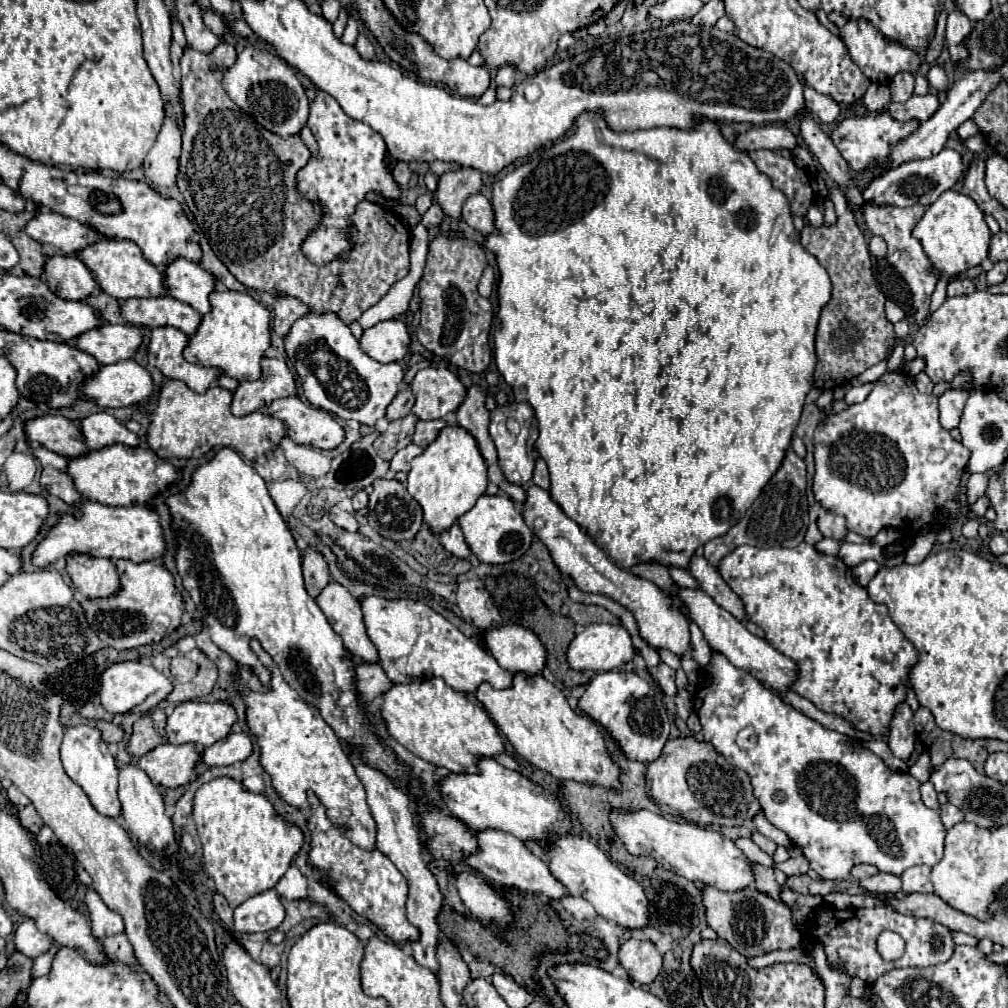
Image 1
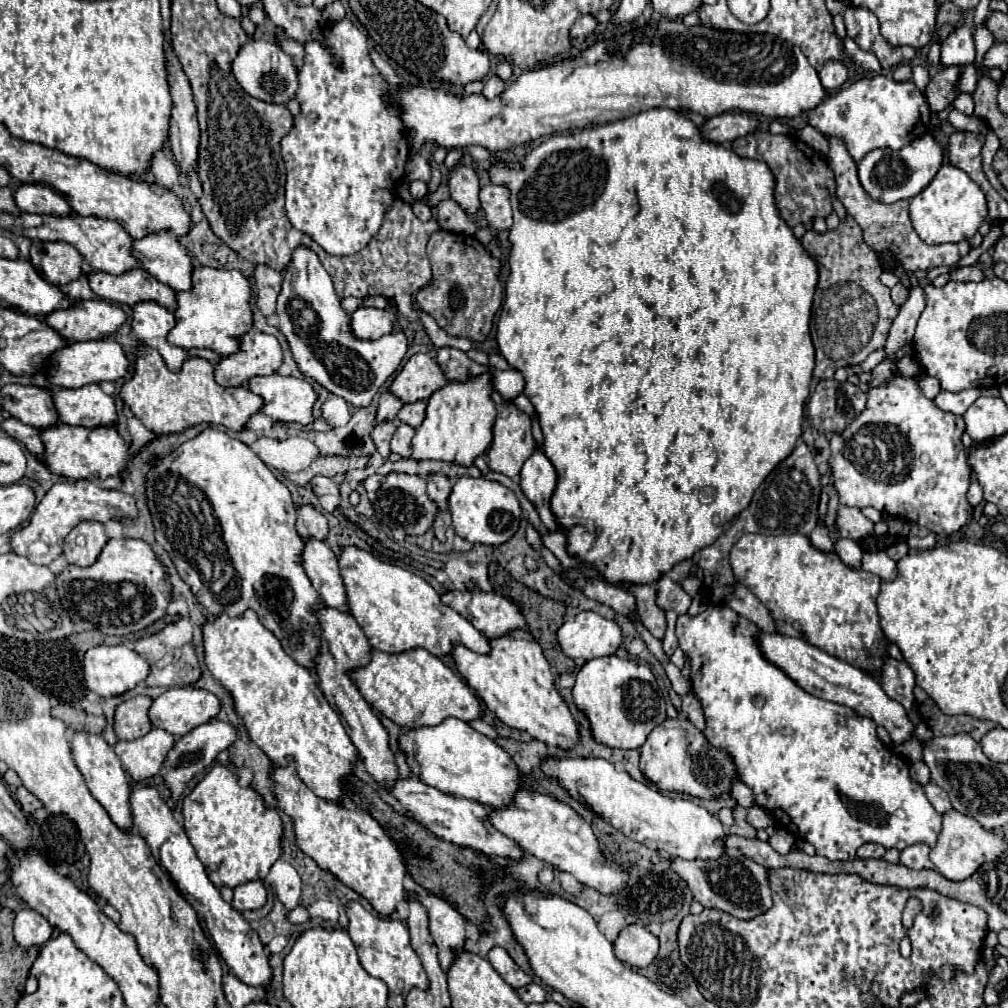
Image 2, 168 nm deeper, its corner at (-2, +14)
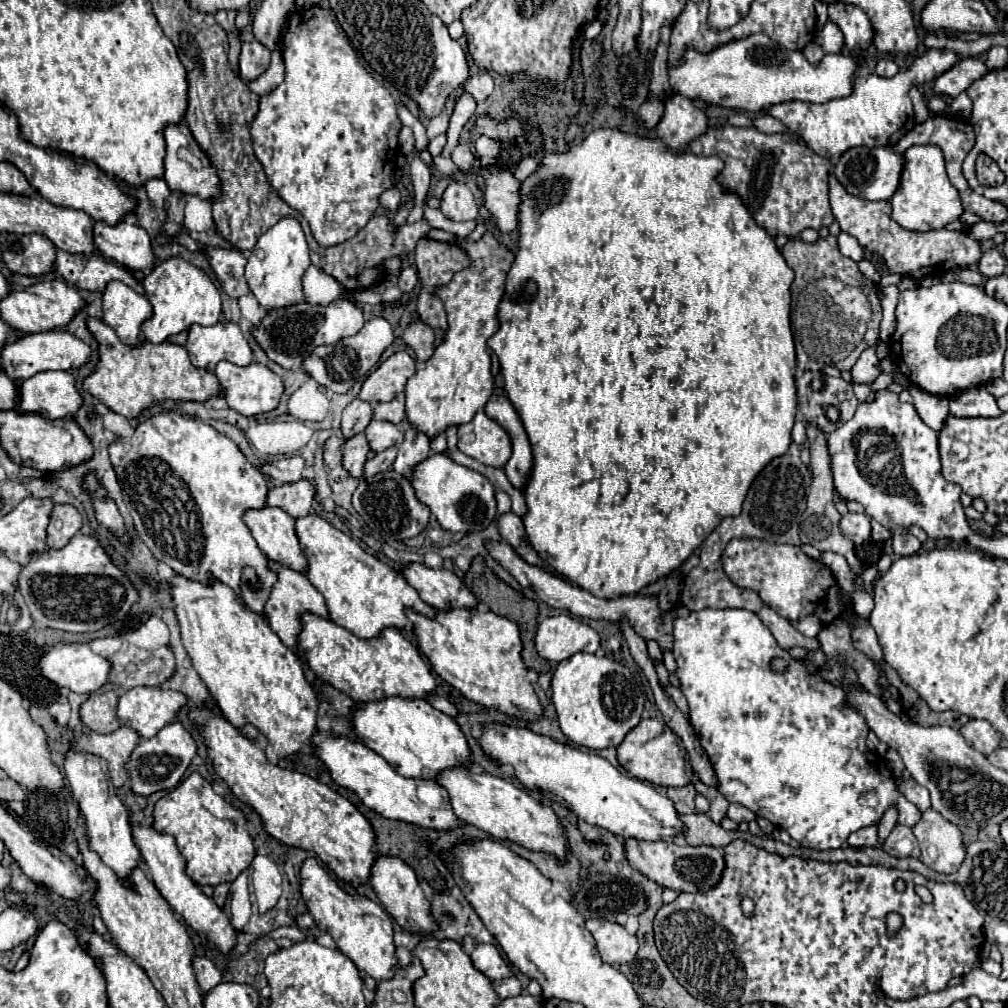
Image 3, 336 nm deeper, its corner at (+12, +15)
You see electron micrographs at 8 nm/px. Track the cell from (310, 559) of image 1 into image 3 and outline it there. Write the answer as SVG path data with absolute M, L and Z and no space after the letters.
M301 479L295 483L269 485L267 505L277 505L285 509L291 517L301 517L301 513L309 513L313 497L315 487L307 479Z

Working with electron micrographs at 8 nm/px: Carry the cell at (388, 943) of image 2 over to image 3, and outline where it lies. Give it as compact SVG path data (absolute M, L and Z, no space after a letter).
M309 857L301 863L301 897L307 905L307 911L315 919L317 927L333 933L337 949L347 955L359 971L365 971L375 981L387 981L393 977L393 967L397 965L395 959L395 945L393 945L393 919L391 915L371 899L363 895L345 893L337 881L327 873L325 867L317 863L315 857Z

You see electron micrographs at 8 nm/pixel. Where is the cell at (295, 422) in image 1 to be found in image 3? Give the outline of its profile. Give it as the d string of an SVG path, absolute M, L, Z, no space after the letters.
M219 361L217 367L215 367L215 375L221 383L223 397L225 397L227 405L231 409L235 409L237 413L247 415L247 417L259 415L259 413L265 413L265 411L273 411L279 403L281 393L283 393L281 379L273 371L269 371L265 365L259 365L259 363L239 367L239 365L233 365L229 361Z

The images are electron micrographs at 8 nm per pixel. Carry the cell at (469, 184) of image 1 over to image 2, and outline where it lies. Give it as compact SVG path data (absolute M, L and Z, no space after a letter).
M457 164L449 176L451 198L467 212L475 214L479 210L479 178L469 164Z

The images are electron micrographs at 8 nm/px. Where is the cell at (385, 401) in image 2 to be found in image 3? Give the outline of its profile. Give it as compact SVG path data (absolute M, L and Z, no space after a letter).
M353 399L345 407L343 417L341 417L341 433L343 433L343 439L351 439L357 433L361 433L365 429L365 425L371 421L371 417L373 417L371 405L367 401Z

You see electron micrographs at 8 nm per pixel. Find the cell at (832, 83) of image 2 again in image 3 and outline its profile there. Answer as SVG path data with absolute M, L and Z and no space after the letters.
M811 41L811 43L803 49L803 55L807 57L809 63L817 63L817 61L821 61L821 57L823 57L823 49L821 49L815 41Z

